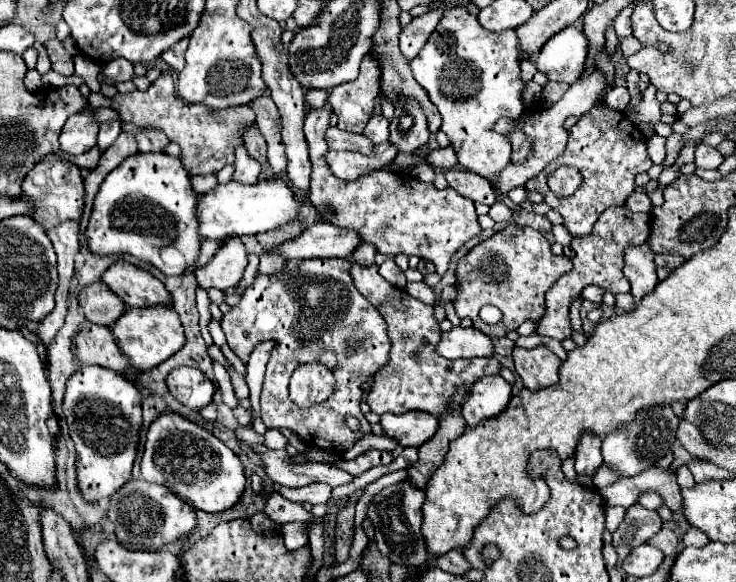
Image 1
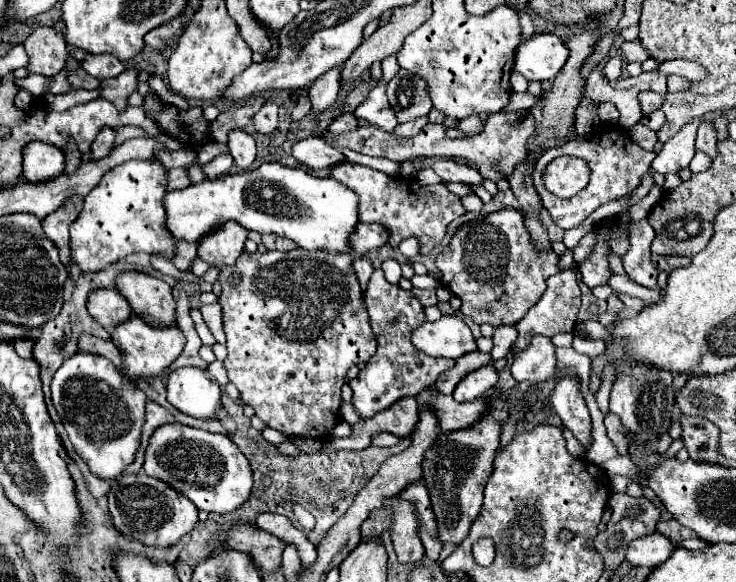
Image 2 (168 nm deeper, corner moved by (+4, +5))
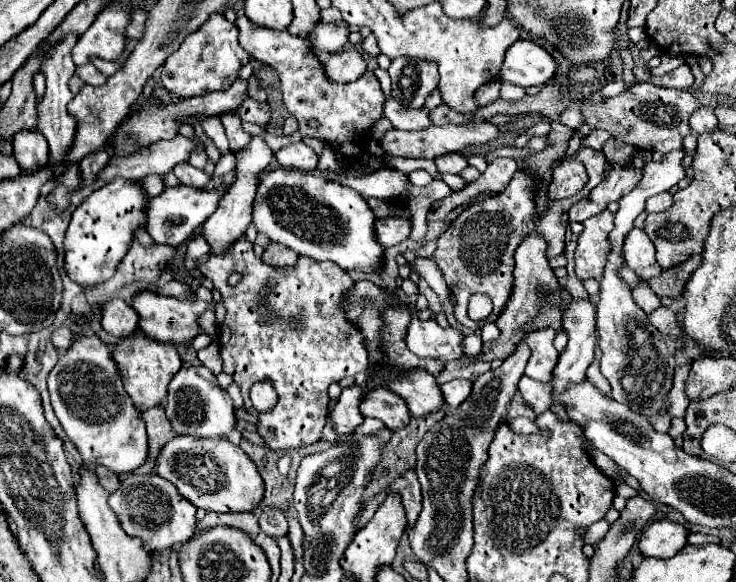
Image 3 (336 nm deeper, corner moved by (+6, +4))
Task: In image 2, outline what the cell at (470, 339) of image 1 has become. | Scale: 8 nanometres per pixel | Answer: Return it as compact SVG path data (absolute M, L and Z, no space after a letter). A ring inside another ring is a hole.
M442 316L436 322L426 322L412 334L412 344L428 356L460 358L478 350L468 324L456 316Z

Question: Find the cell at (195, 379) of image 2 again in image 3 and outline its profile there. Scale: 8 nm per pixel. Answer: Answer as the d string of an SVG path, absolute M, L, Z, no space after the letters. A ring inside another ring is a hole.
M204 365L182 367L168 385L166 397L166 415L172 423L176 435L190 435L194 439L202 437L226 437L236 427L236 411L230 395L218 385L216 375Z

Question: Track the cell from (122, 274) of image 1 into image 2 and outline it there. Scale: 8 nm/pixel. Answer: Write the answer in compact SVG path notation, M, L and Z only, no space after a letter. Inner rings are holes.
M120 272L114 278L114 288L130 302L136 316L152 326L174 324L172 288L144 272Z

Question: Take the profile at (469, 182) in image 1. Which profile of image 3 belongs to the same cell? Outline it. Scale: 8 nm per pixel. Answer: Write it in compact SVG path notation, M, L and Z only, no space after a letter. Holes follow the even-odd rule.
M450 153L450 155L436 157L436 167L438 167L440 173L456 173L458 175L462 169L468 167L468 163L466 163L466 159L462 155Z

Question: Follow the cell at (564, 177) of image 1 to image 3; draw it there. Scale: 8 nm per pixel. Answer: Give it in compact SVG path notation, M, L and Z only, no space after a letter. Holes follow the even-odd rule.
M580 149L576 155L568 155L568 159L582 161L582 165L588 171L588 185L574 197L568 199L548 199L548 209L542 215L536 215L536 209L530 209L530 175L524 171L516 171L508 187L490 197L484 199L482 203L470 205L452 225L448 231L442 233L438 239L438 249L434 253L434 259L438 267L444 273L444 279L448 283L448 289L454 295L454 315L456 319L470 327L470 329L480 329L482 323L474 323L468 317L468 299L470 295L484 293L492 299L492 313L486 321L496 321L500 311L504 309L506 301L510 299L512 291L512 269L514 269L514 251L522 243L524 237L528 237L532 231L538 233L546 243L546 257L558 257L564 251L564 233L568 225L568 209L584 199L602 179L604 179L604 167L606 167L606 157L602 151L594 149Z

